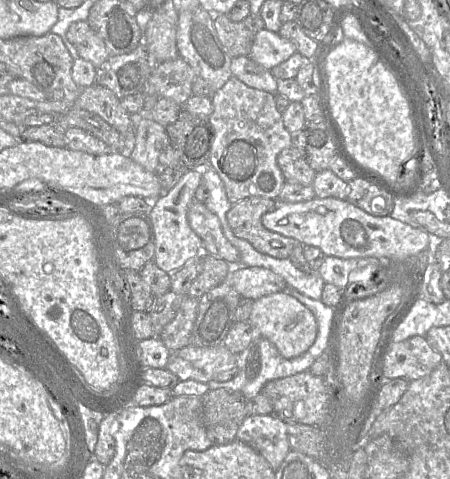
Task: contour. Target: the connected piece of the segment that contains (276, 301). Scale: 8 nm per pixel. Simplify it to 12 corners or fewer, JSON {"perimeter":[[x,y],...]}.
{"perimeter":[[286,291],[255,300],[248,321],[286,359],[305,353],[315,315]]}

